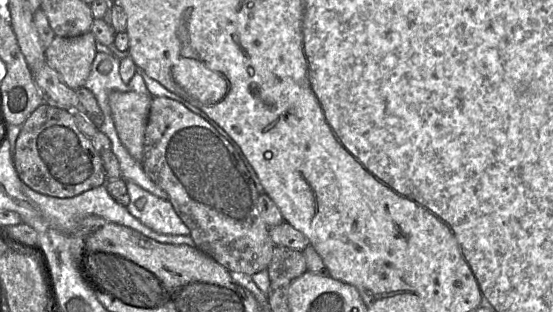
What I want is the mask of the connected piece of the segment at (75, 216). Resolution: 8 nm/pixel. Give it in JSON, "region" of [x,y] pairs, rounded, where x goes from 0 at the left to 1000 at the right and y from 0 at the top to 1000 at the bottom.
{"region":[[[40,583],[38,590],[42,619],[56,638],[74,676],[78,696],[89,712],[92,728],[110,740],[118,753],[127,753],[137,740],[143,712],[156,692],[179,692],[201,712],[215,721],[224,721],[251,747],[282,769],[289,779],[300,782],[336,782],[342,788],[351,788],[351,776],[344,753],[307,753],[307,750],[289,750],[275,734],[262,724],[250,702],[241,696],[228,670],[228,663],[213,654],[195,619],[190,593],[177,596],[157,609],[139,628],[128,635],[105,635],[96,628],[87,628],[74,622],[58,609],[52,596]]]}

